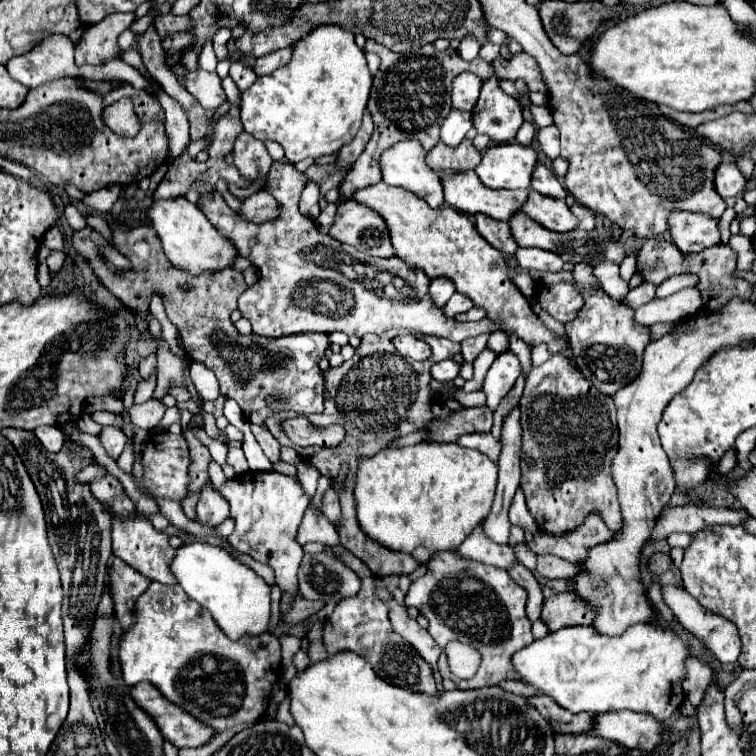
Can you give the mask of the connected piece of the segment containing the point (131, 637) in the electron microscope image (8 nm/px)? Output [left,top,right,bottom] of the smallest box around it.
[117,582,281,732]

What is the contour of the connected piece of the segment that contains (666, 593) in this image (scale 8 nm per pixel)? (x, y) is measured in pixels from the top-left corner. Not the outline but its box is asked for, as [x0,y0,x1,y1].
[663,586,741,664]

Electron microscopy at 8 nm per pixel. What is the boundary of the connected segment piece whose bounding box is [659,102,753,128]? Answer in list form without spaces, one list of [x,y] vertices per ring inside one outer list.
[[[747,102],[721,104],[721,106],[713,108],[713,110],[705,110],[705,112],[699,112],[699,114],[693,114],[693,112],[679,112],[679,110],[673,110],[673,108],[669,108],[669,106],[659,106],[659,110],[661,110],[663,116],[667,116],[669,120],[681,124],[683,128],[695,128],[695,126],[699,126],[699,124],[703,124],[703,122],[721,118],[721,116],[733,112],[733,110],[739,110],[739,112],[753,112],[751,104],[747,104]]]

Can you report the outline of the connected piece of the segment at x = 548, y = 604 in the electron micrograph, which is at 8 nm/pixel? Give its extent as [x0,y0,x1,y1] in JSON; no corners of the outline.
[541,592,593,632]

